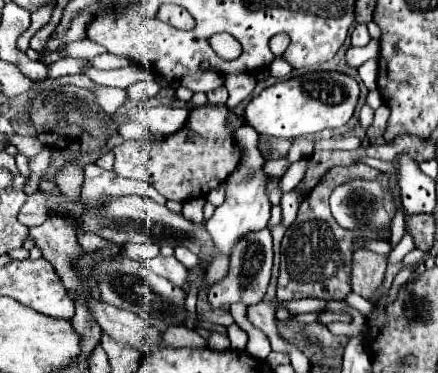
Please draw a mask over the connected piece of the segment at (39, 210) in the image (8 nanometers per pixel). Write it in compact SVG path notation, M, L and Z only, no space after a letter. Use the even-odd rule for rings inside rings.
M39 192L31 194L31 196L27 198L27 202L23 204L23 208L19 210L19 216L17 216L17 218L19 218L19 222L25 224L27 228L43 224L43 222L47 220L47 206L45 206L43 196L41 196Z

